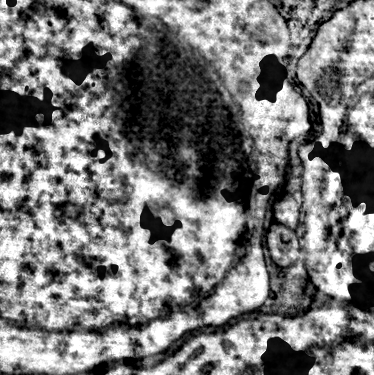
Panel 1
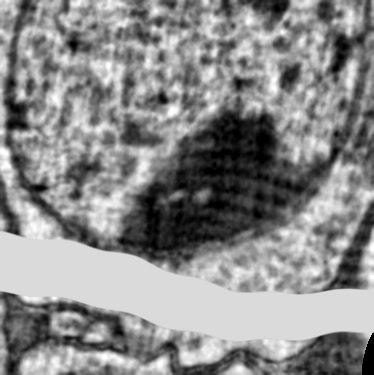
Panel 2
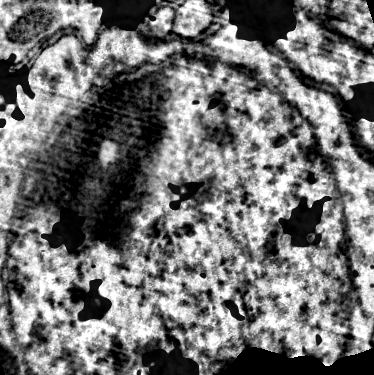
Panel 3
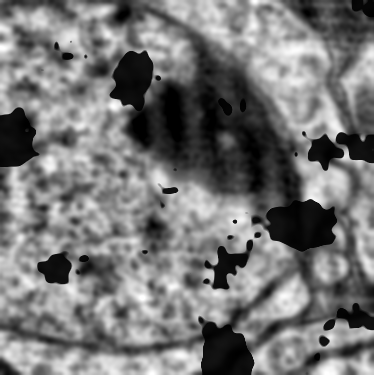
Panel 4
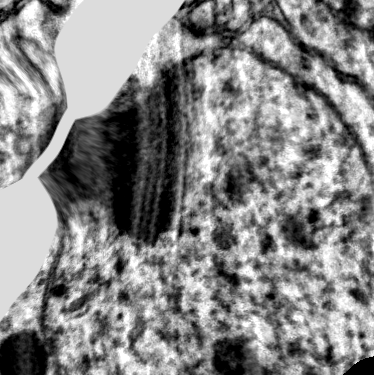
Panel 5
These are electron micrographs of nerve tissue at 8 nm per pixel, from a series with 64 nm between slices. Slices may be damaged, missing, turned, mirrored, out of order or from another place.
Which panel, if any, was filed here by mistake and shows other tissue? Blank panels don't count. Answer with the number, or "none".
none

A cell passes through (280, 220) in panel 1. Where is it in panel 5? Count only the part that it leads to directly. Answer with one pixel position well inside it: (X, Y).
(204, 14)

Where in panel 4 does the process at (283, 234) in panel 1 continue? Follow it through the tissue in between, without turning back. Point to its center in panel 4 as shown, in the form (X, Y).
(330, 268)

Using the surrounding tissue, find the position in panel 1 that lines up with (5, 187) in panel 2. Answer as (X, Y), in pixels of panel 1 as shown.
(198, 325)

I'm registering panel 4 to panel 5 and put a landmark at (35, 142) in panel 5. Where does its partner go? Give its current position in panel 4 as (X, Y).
(240, 64)

